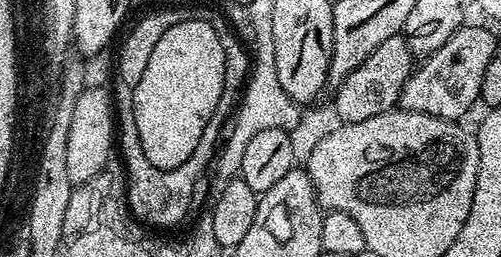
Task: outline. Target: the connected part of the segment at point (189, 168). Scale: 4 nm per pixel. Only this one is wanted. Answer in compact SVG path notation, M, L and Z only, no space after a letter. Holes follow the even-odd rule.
M228 51L225 58L225 86L223 87L221 98L217 102L217 110L213 114L213 118L209 118L209 122L201 134L203 148L193 150L195 160L181 162L181 166L167 170L167 188L171 188L171 196L147 196L147 168L143 168L143 160L131 160L131 168L126 173L127 204L131 207L131 212L137 219L144 220L145 223L152 224L155 228L175 228L186 218L187 212L192 211L193 205L187 201L187 188L198 189L201 184L199 179L206 172L209 172L212 167L213 161L217 156L217 149L221 144L221 133L228 127L229 121L236 111L241 99L241 93L247 83L248 75L248 53L246 56L243 52ZM219 131L221 131L220 136ZM139 172L143 172L143 176L139 176ZM179 188L183 188L183 192L179 192Z

